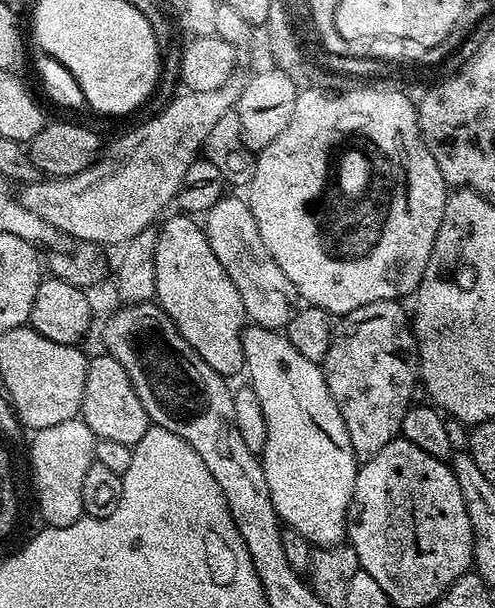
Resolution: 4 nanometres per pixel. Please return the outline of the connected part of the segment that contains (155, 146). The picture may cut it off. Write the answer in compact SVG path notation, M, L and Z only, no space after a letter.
M232 84L214 92L180 92L161 114L154 115L149 122L144 122L141 126L134 127L129 134L122 135L109 150L107 147L100 157L82 172L69 178L51 177L49 180L23 183L19 187L20 191L18 190L20 202L59 233L62 231L74 238L96 244L123 245L138 232L149 229L158 214L165 213L163 210L170 206L180 190L186 168L190 168L190 164L194 164L196 159L201 157L206 132L210 132L218 116L235 107L237 97L237 87Z

